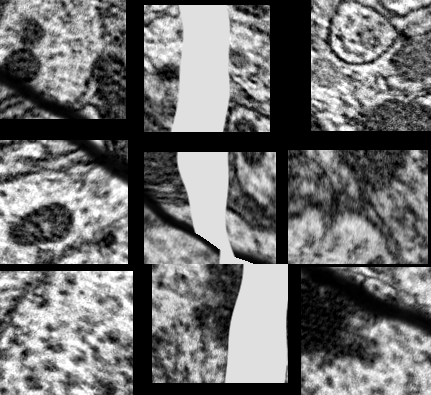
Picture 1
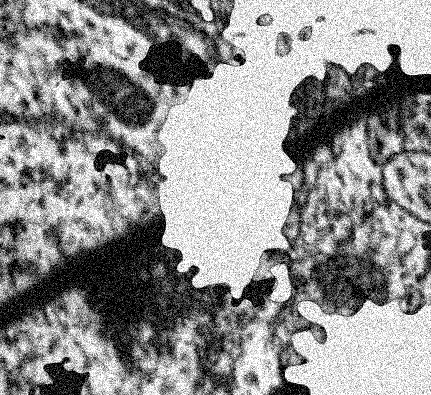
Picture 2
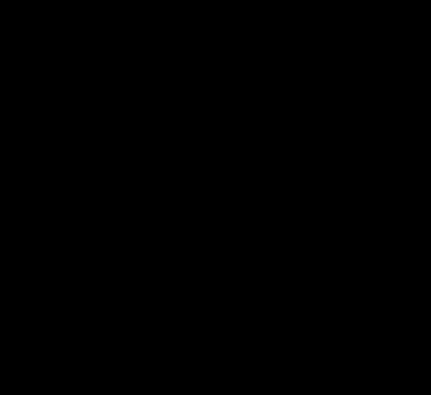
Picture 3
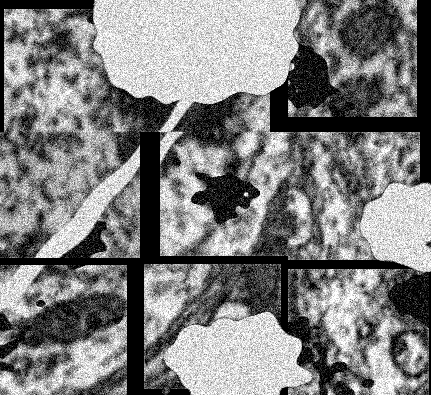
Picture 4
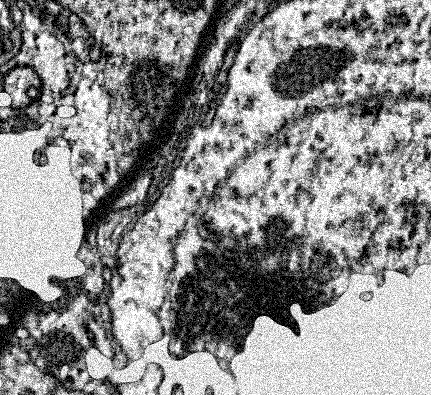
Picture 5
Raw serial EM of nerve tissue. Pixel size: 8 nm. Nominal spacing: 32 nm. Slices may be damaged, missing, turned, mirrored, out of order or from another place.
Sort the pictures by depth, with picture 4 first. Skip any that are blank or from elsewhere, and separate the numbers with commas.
4, 5, 2, 1

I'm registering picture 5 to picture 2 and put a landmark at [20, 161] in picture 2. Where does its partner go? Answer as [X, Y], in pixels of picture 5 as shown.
[420, 134]

